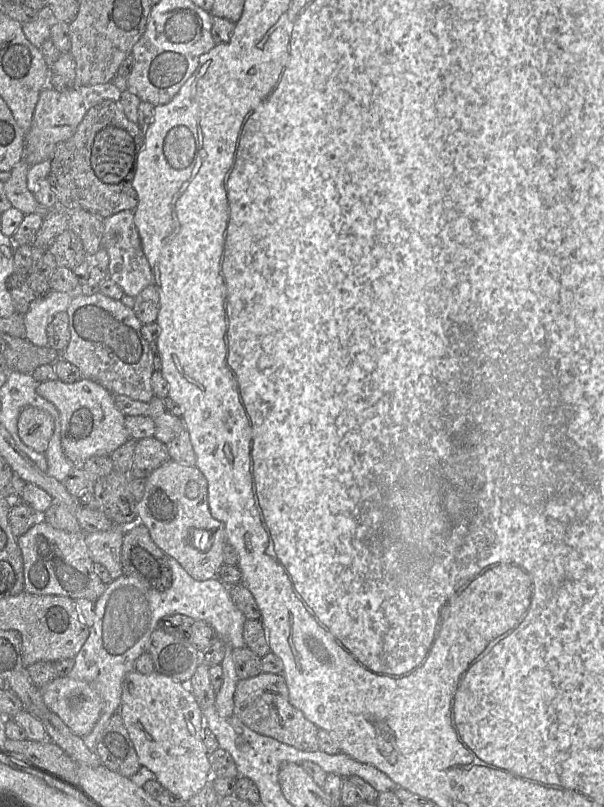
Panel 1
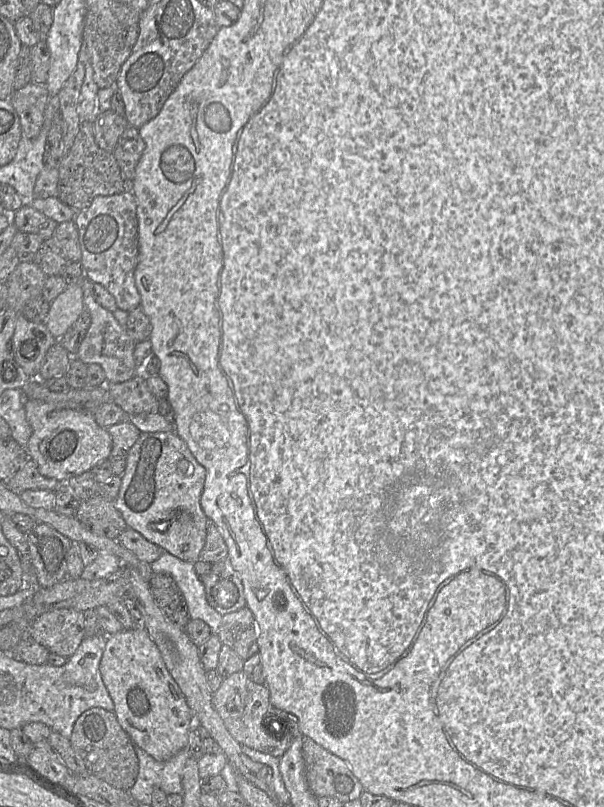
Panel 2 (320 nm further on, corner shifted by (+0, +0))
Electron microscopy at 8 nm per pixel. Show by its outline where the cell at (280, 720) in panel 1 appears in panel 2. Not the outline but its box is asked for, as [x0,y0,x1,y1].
[213,672,293,758]

